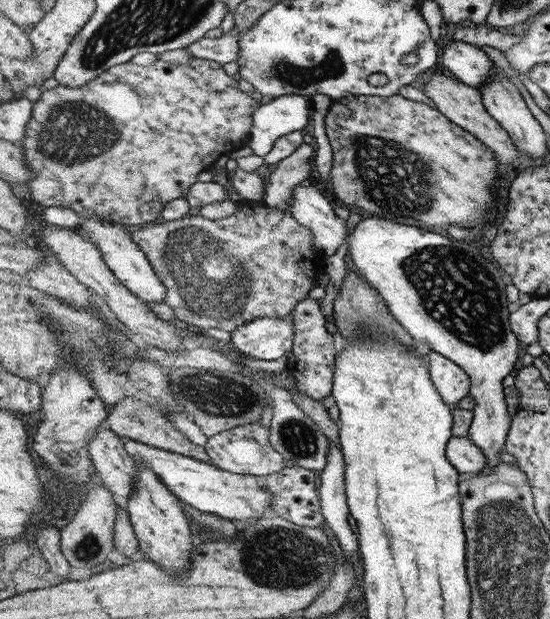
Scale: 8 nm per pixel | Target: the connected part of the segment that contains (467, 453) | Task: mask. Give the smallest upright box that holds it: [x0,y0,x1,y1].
[447,436,487,477]

